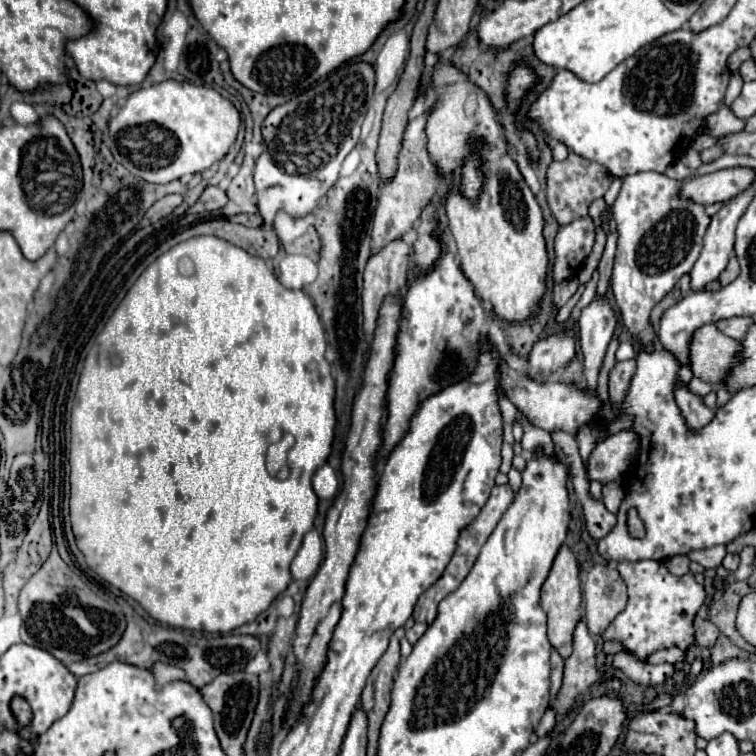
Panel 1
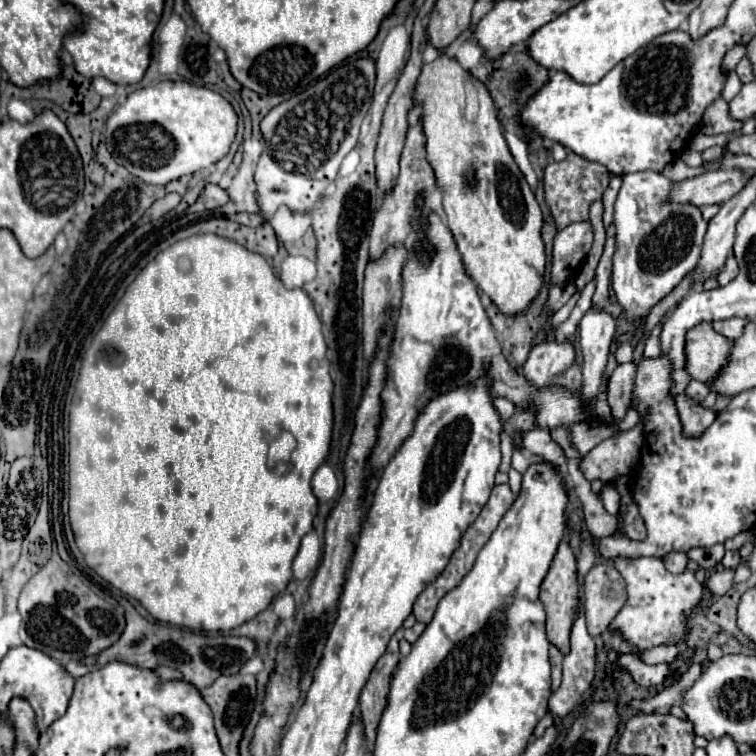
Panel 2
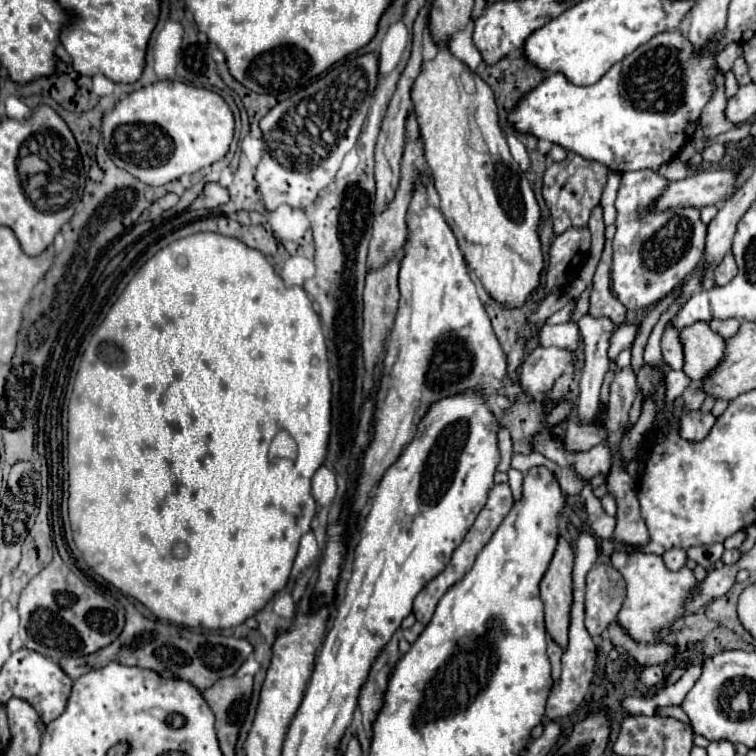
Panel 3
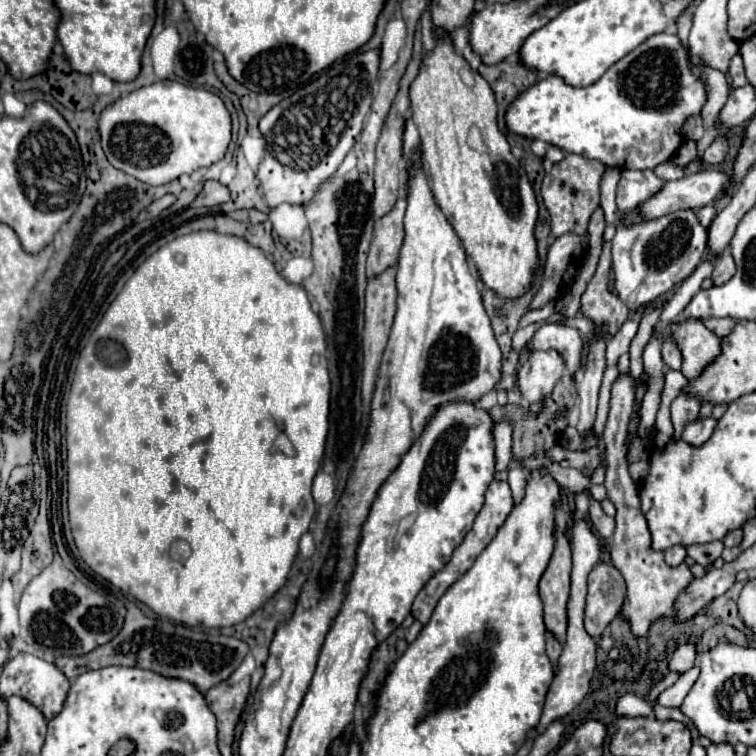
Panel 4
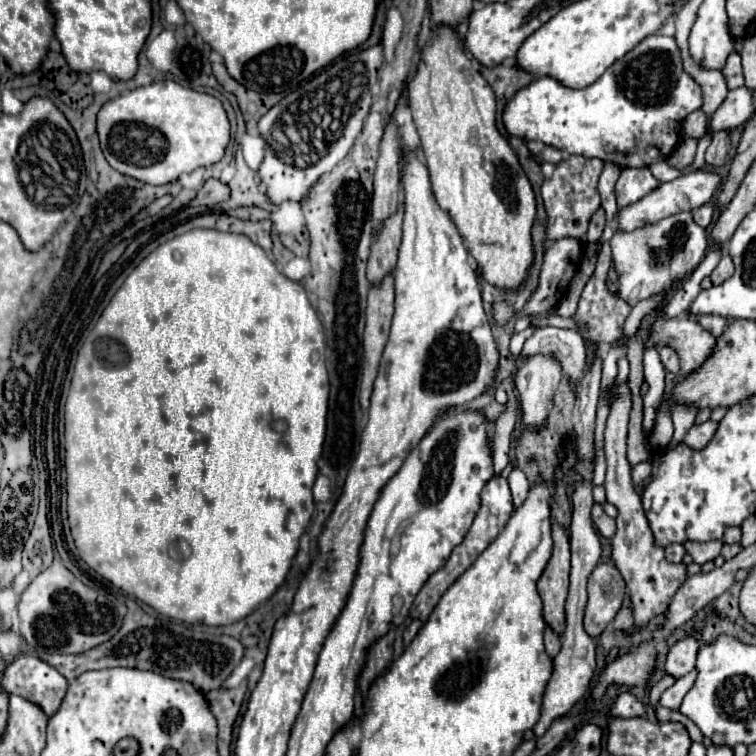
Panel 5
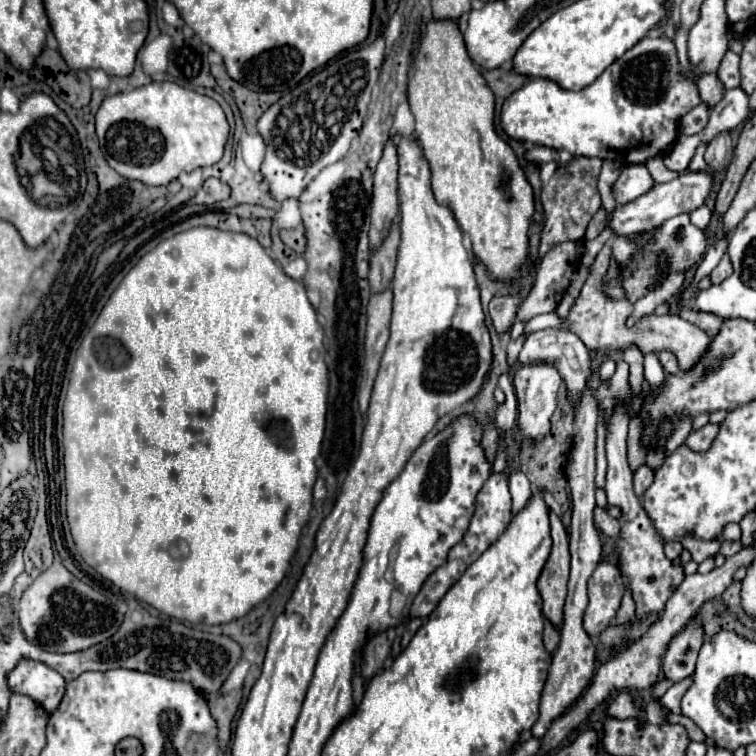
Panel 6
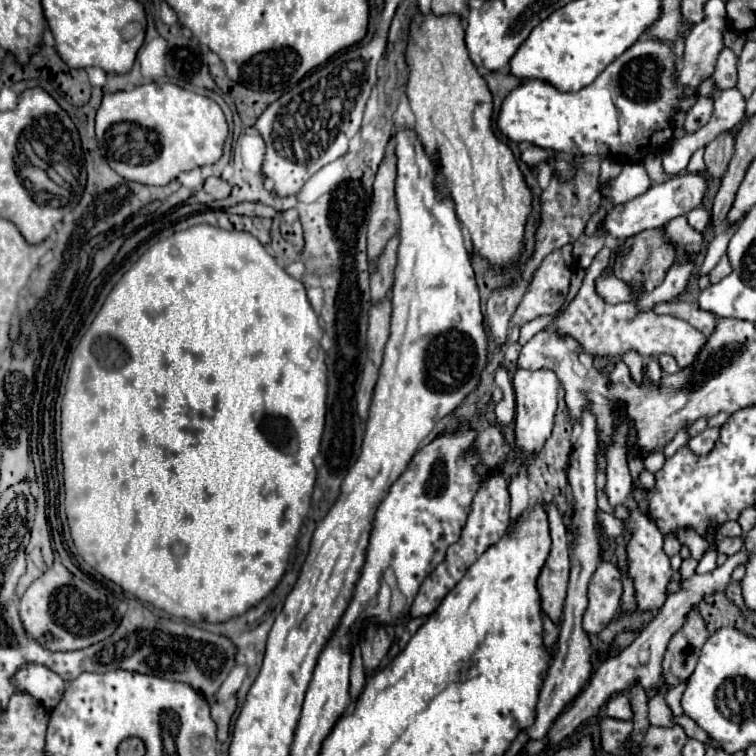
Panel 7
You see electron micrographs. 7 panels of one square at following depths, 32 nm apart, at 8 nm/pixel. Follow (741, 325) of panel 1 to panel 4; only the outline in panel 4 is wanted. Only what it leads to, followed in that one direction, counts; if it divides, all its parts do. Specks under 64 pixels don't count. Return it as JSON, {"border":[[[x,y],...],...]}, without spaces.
{"border":[[[706,318],[706,320],[702,320],[702,324],[710,330],[710,332],[714,332],[716,336],[726,336],[726,334],[730,334],[730,330],[734,328],[734,324],[736,324],[736,320],[730,320],[730,318]]]}

